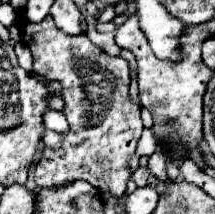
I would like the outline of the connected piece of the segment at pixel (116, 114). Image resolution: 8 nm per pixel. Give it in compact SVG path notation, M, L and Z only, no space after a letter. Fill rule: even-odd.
M47 16L43 22L23 22L23 44L33 54L33 72L41 74L49 80L57 80L61 84L61 98L65 100L63 114L67 116L69 130L63 134L63 142L59 148L45 148L35 164L35 184L37 188L57 188L63 184L71 184L75 180L87 180L93 184L99 192L109 192L115 198L121 198L125 194L125 184L131 178L127 170L127 160L135 154L137 140L141 138L143 124L141 124L141 108L135 106L135 102L129 98L129 64L121 56L109 56L101 48L97 48L85 34L81 36L67 36L59 28L55 28L55 22L51 16ZM97 82L111 82L111 90L87 90L87 86Z

